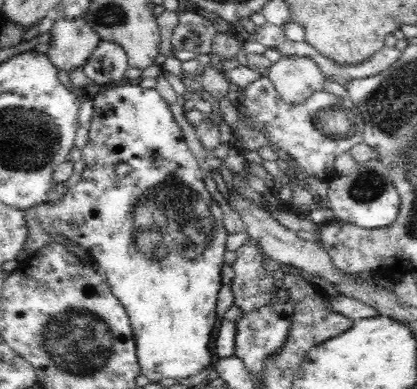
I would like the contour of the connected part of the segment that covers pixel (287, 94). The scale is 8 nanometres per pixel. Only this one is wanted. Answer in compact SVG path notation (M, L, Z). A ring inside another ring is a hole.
M281 56L281 58L272 63L267 78L273 82L275 89L287 104L302 104L312 93L323 90L325 75L319 68L319 64L313 61L313 58L307 56Z

